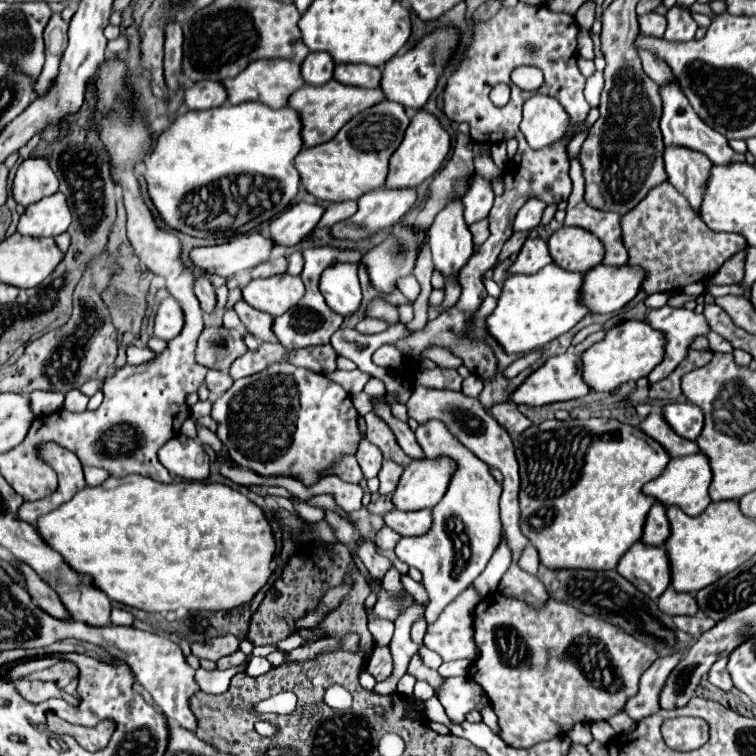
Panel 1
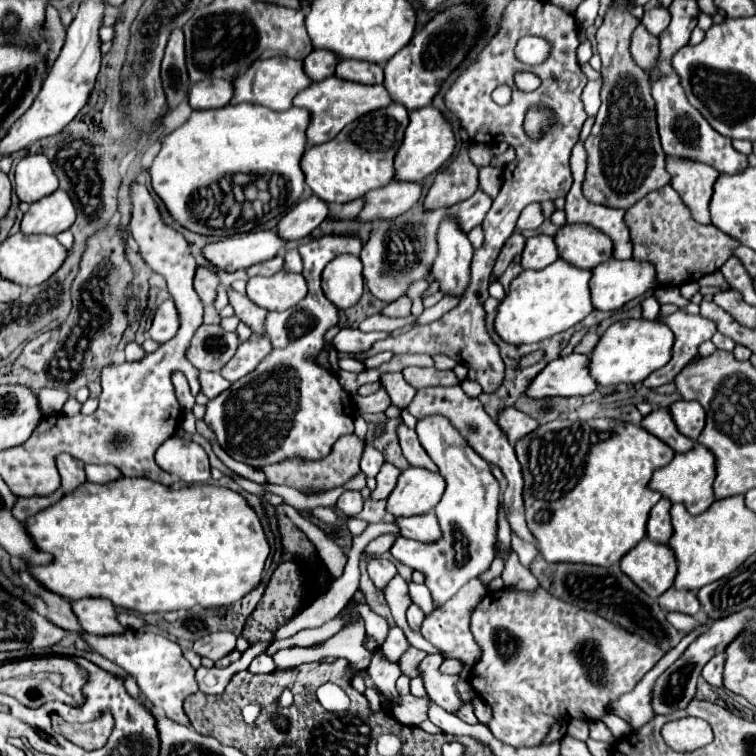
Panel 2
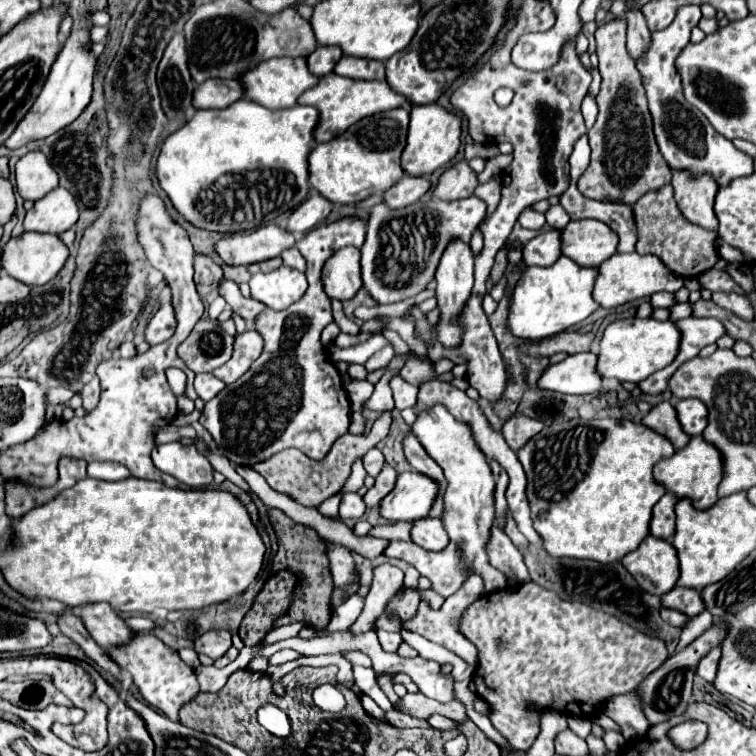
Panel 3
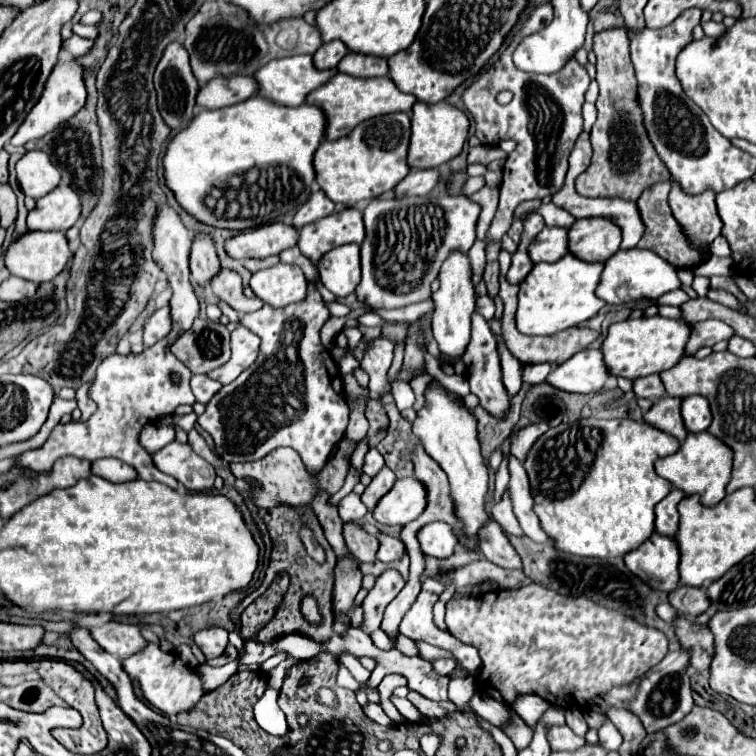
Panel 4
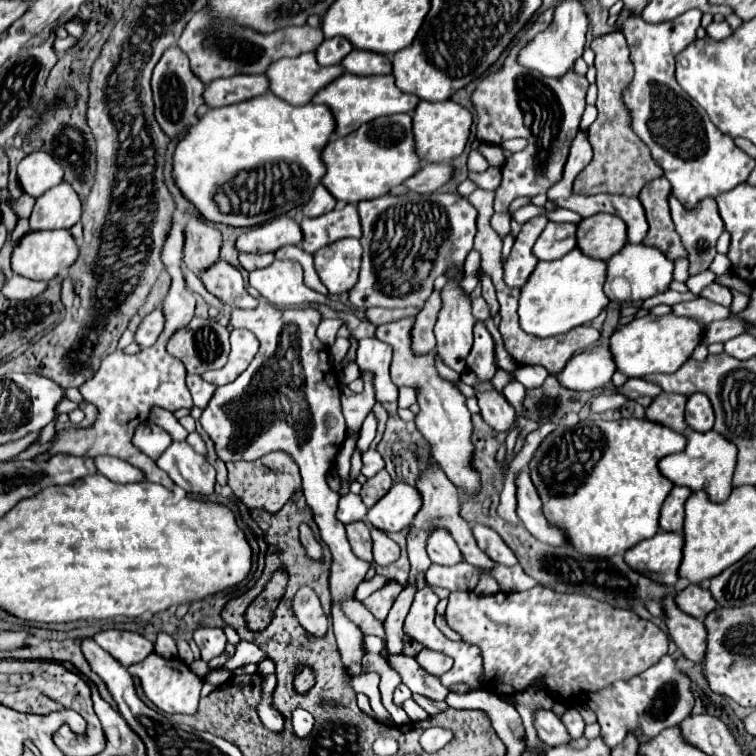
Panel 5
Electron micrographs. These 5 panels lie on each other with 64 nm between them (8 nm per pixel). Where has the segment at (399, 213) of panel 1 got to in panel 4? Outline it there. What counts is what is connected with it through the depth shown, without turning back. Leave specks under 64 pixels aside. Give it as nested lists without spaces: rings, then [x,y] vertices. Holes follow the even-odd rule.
[[[412,170],[394,190],[398,198],[402,196],[426,196],[434,190],[434,186],[440,180],[438,170]]]

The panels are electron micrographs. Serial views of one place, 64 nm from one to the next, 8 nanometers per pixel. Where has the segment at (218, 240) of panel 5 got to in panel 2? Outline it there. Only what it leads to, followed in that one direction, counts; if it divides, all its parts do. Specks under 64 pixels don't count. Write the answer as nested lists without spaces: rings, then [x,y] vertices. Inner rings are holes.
[[[198,266],[194,276],[194,288],[204,304],[212,304],[216,298],[216,288],[220,286],[218,274],[210,266]]]

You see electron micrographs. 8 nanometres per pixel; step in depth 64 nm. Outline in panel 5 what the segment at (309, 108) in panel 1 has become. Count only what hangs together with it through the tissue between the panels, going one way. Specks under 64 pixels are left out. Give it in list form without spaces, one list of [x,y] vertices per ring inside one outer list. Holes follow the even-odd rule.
[[[344,72],[332,84],[322,88],[314,96],[312,102],[330,106],[330,110],[336,116],[336,136],[348,136],[356,128],[360,128],[364,122],[370,122],[374,118],[388,116],[388,114],[412,112],[416,108],[416,104],[420,102],[420,98],[412,96],[412,94],[406,94],[406,92],[400,92],[400,88],[396,88],[396,84],[394,84],[394,76],[392,74],[384,74],[384,76],[356,76],[356,74]]]

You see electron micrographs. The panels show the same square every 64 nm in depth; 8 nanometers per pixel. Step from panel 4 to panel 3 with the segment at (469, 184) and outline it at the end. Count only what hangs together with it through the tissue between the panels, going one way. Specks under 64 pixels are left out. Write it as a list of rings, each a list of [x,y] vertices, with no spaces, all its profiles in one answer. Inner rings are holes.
[[[512,154],[506,156],[496,156],[486,162],[484,170],[478,174],[478,185],[484,184],[490,180],[495,174],[500,174],[510,165],[512,162]]]

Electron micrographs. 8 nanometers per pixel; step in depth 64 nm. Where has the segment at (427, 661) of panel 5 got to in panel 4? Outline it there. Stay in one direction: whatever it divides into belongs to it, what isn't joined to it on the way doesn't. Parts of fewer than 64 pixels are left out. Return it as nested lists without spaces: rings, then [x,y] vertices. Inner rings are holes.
[[[438,658],[438,660],[432,662],[432,666],[434,666],[434,672],[436,672],[436,674],[448,676],[448,674],[452,674],[452,670],[456,668],[456,662],[450,660],[450,658]]]

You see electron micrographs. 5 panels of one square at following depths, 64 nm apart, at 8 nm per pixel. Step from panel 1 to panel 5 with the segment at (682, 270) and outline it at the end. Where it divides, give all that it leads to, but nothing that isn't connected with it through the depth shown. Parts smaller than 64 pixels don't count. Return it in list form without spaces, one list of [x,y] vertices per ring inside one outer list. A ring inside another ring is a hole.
[[[664,176],[648,182],[646,188],[640,192],[640,200],[644,204],[646,218],[650,224],[644,244],[656,246],[670,260],[676,260],[680,256],[686,256],[686,250],[680,242],[680,236],[674,230],[674,222],[670,218],[670,208],[668,208],[668,196],[670,196],[670,184]]]

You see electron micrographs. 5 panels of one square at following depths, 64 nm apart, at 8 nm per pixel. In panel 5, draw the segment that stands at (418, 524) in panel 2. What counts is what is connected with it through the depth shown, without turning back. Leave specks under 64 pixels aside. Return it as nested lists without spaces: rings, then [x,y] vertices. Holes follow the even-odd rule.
[[[434,530],[430,534],[430,538],[428,538],[428,556],[434,564],[442,564],[442,566],[456,566],[464,560],[458,544],[444,530]]]

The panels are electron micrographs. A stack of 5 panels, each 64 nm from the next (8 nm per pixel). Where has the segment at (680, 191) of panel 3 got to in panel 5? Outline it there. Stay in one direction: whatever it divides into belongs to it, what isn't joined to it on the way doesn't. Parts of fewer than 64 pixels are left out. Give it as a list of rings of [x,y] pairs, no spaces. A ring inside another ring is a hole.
[[[670,196],[670,210],[676,230],[688,252],[690,276],[708,270],[714,256],[718,254],[716,242],[724,230],[716,200],[702,200],[702,204],[694,212],[688,212],[674,196]]]

